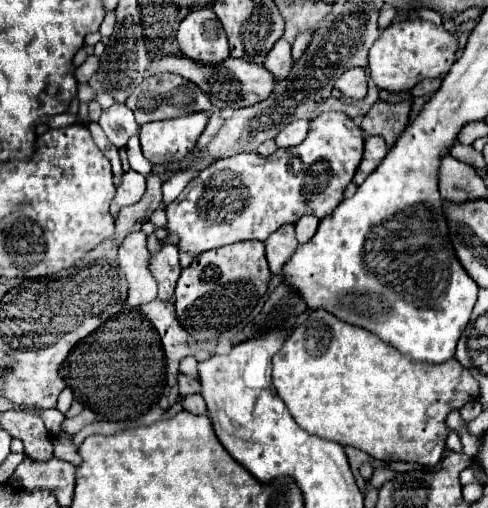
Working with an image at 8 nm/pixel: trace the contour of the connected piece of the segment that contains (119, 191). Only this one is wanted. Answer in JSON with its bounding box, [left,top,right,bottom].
[110,170,146,218]

